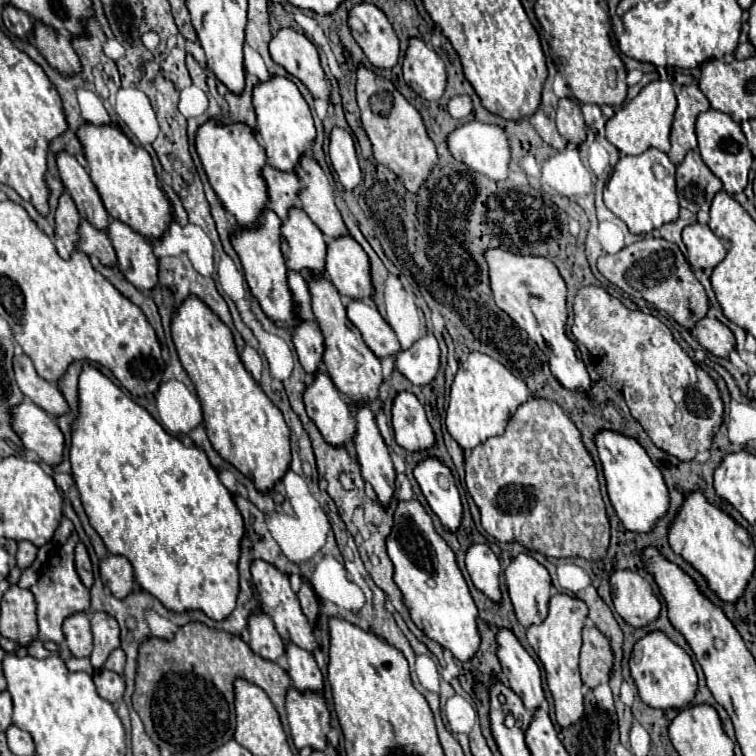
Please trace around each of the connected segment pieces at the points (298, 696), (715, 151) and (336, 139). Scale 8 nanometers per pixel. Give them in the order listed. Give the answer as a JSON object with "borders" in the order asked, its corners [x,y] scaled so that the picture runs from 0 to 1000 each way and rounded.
{"borders":[[[[385,907],[380,913],[377,939],[390,987],[427,992],[435,968],[435,939],[427,918],[396,915],[390,907]]],[[[938,143],[935,148],[925,151],[919,172],[922,172],[925,198],[927,198],[930,214],[956,241],[956,249],[959,249],[962,257],[967,257],[967,259],[980,257],[988,246],[988,230],[991,230],[993,214],[996,214],[996,206],[988,196],[988,185],[985,185],[985,177],[983,177],[980,167],[975,161],[970,161],[967,153],[962,153],[959,148]]],[[[440,169],[435,188],[438,217],[456,251],[467,251],[478,241],[478,222],[472,214],[467,180],[451,169]]]]}

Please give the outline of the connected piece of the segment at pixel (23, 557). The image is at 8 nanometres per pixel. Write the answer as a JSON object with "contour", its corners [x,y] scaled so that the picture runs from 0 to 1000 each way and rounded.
{"contour":[[[25,717],[25,728],[22,728],[22,749],[28,754],[38,751],[46,743],[49,735],[49,722],[41,717]]]}

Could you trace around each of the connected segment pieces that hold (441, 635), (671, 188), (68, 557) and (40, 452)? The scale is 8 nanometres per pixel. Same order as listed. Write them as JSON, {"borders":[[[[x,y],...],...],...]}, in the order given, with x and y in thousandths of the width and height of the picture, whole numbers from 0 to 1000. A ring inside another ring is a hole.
{"borders":[[[[552,661],[525,667],[512,730],[522,746],[522,770],[533,783],[536,799],[552,831],[583,857],[591,857],[604,873],[620,876],[634,862],[636,852],[631,833],[631,802],[602,743],[599,728],[575,704],[567,680]]],[[[858,196],[845,206],[824,204],[798,251],[798,265],[800,272],[829,296],[832,307],[858,310],[861,304],[874,302],[877,296],[898,288],[898,267],[893,254],[893,220],[885,214],[882,204],[869,196]],[[866,217],[880,222],[877,235],[869,235],[864,230]]],[[[97,704],[91,709],[91,714],[73,730],[73,735],[67,735],[67,743],[62,746],[62,751],[52,762],[52,770],[41,778],[49,800],[48,813],[49,825],[52,825],[52,841],[34,858],[37,865],[46,870],[60,870],[67,865],[58,856],[58,851],[73,849],[73,852],[81,852],[86,847],[81,825],[89,815],[94,815],[99,810],[115,810],[118,807],[118,780],[104,767],[104,762],[99,757],[99,743],[97,743],[97,728],[99,728],[102,717],[104,717],[104,712]]],[[[30,529],[15,540],[15,566],[22,571],[33,595],[46,598],[60,614],[81,611],[86,579],[73,556],[41,529]]]]}

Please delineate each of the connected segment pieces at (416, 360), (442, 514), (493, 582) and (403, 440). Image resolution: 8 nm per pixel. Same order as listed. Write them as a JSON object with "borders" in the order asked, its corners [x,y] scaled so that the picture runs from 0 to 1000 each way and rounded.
{"borders":[[[[573,442],[552,450],[541,463],[530,463],[525,471],[525,489],[552,511],[567,508],[581,492],[581,455]]],[[[560,608],[546,627],[565,667],[583,688],[586,698],[604,704],[612,685],[612,669],[597,622],[581,608]]],[[[626,720],[618,730],[615,746],[628,778],[636,780],[649,796],[660,799],[663,796],[663,783],[660,783],[663,746],[660,746],[660,738],[652,733],[652,728],[642,720]]],[[[528,519],[520,532],[520,569],[525,587],[541,598],[575,590],[575,571],[565,558],[562,540],[544,519]]]]}

